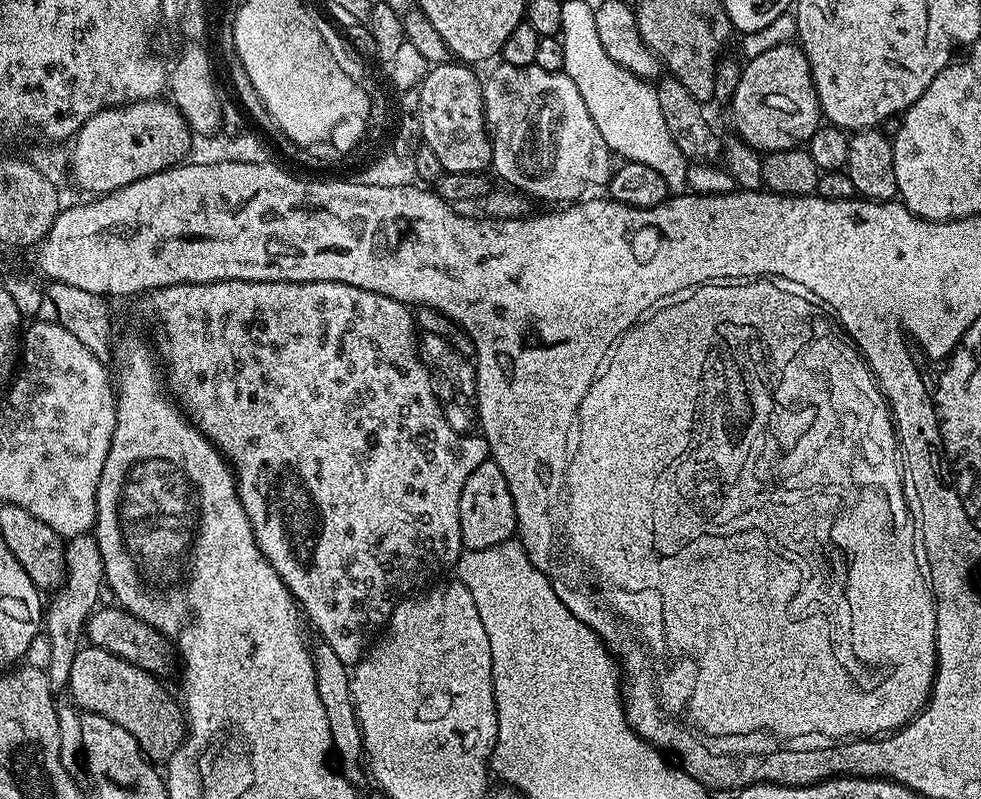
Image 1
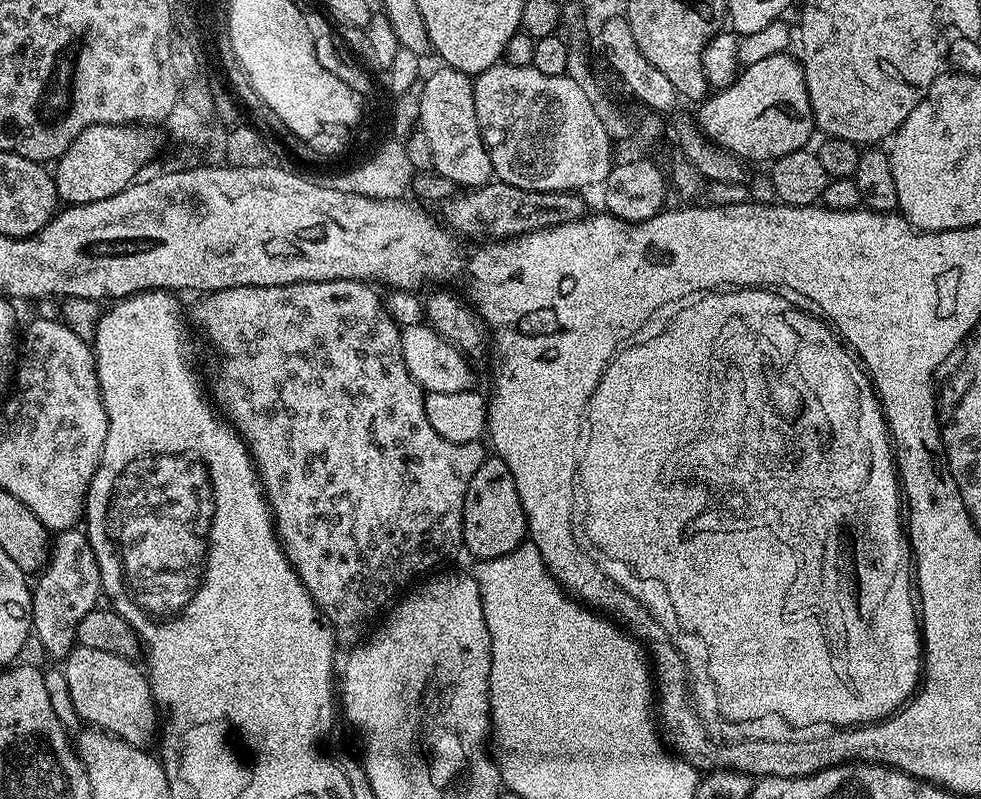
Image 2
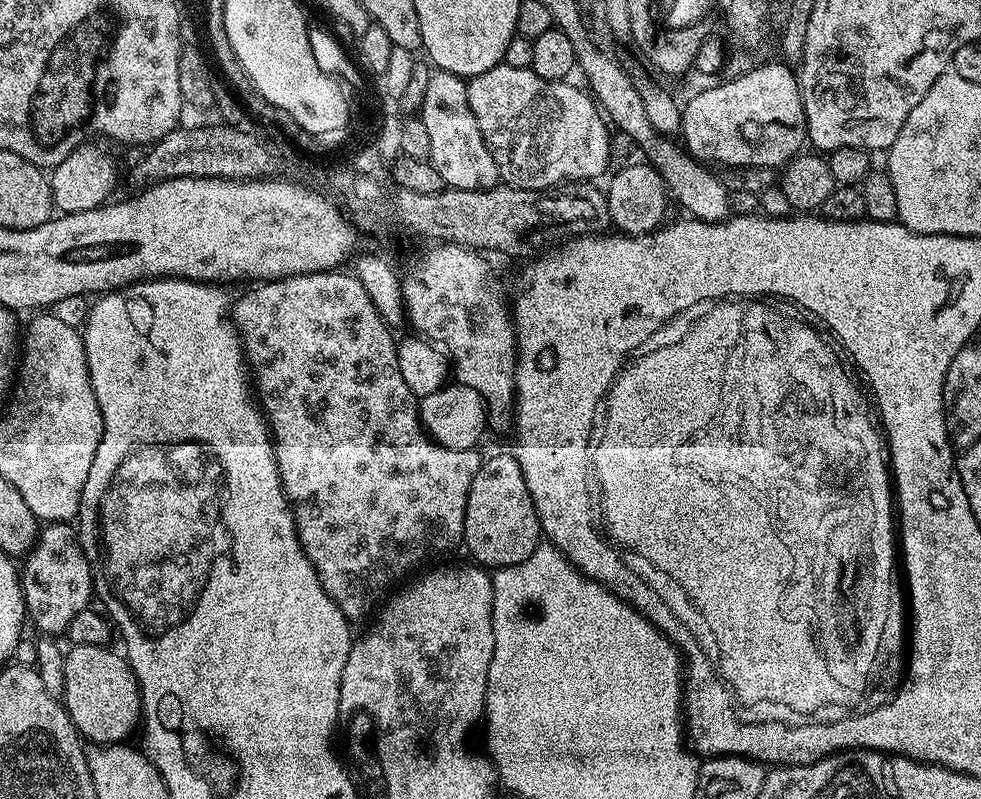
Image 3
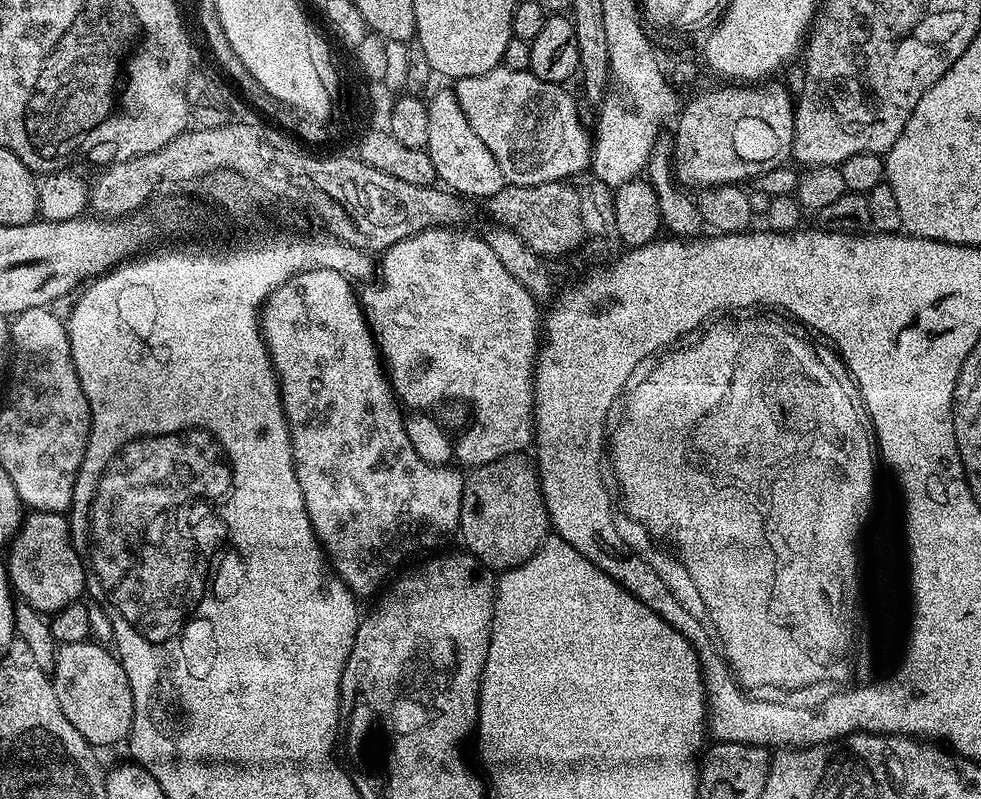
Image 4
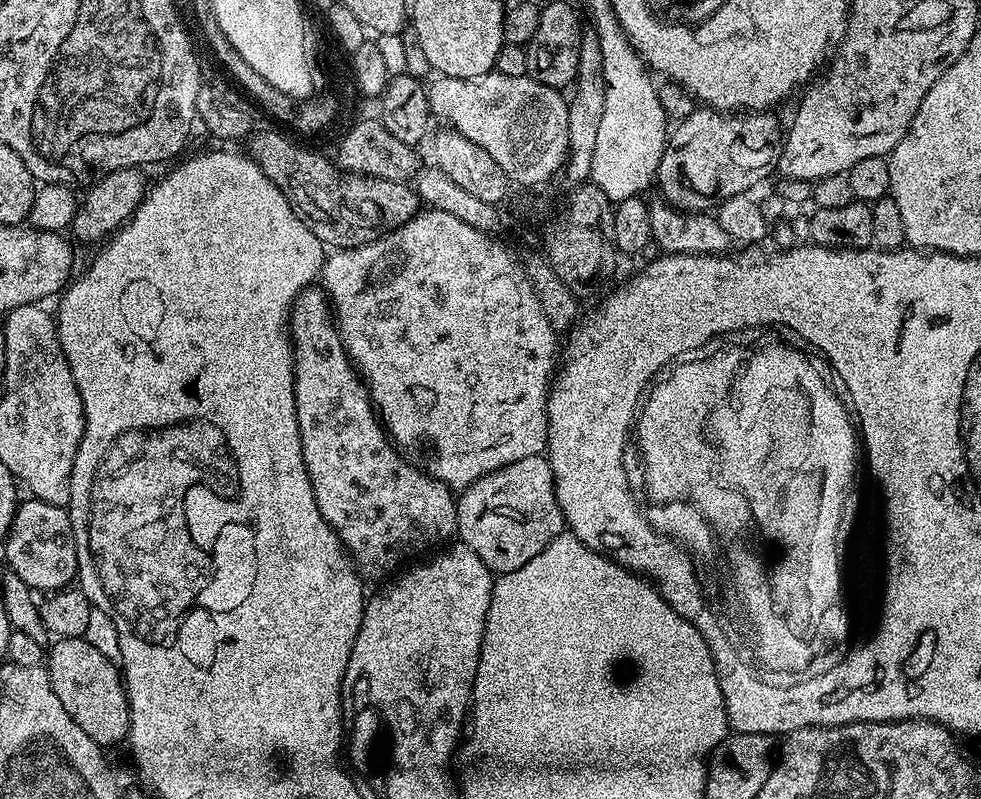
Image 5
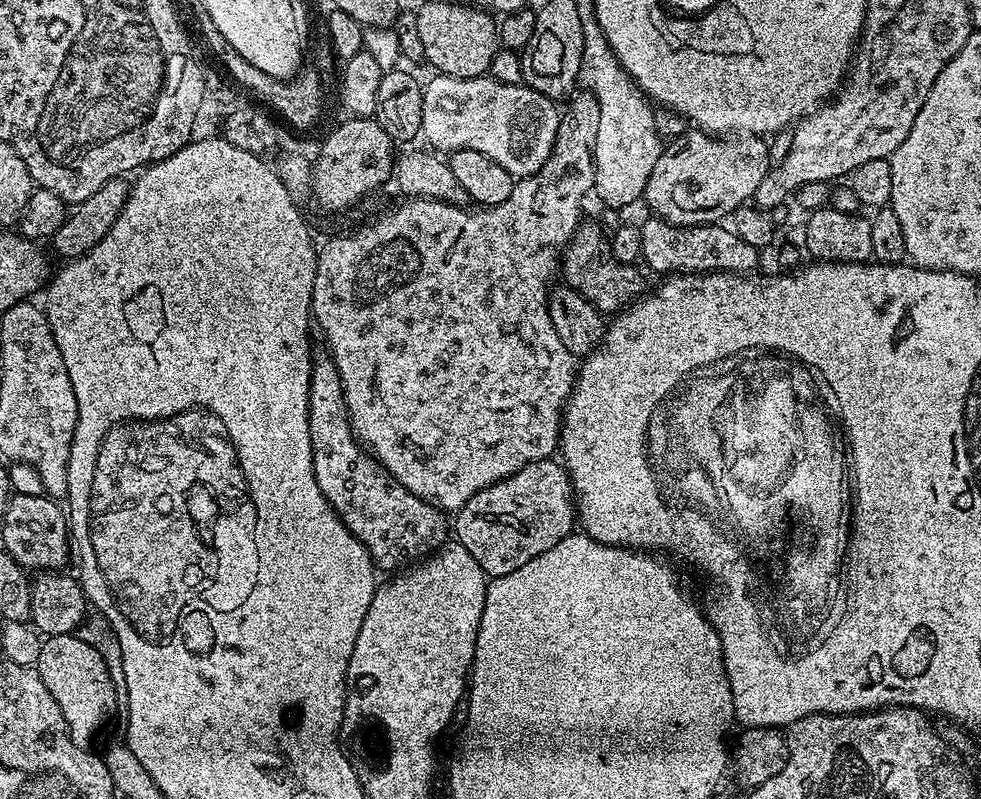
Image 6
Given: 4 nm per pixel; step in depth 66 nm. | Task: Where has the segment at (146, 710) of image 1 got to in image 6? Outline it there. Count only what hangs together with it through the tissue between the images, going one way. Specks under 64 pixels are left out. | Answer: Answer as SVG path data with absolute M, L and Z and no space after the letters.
M80 634L71 636L50 636L40 645L38 662L35 664L37 674L46 682L46 690L54 694L54 702L62 710L62 718L66 718L68 733L72 736L72 741L85 746L91 745L91 740L100 732L100 727L111 718L116 712L116 692L118 696L118 684L112 681L112 676L108 673L108 664L104 661L104 656L92 644L87 644L80 637Z

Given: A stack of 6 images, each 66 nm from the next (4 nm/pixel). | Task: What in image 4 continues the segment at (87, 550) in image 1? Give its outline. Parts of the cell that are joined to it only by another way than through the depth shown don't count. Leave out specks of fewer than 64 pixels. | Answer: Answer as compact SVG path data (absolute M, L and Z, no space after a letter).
M29 511L8 554L6 567L15 595L34 610L55 614L81 599L86 560L72 535L72 525L65 513Z

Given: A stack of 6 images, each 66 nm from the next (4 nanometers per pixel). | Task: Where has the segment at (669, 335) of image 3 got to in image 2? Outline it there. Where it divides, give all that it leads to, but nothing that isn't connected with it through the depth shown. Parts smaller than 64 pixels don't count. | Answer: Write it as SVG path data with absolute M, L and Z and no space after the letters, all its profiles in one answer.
M771 280L769 284L762 286L738 286L730 282L722 282L712 284L708 288L695 288L693 292L683 292L681 296L676 296L673 300L666 301L665 304L652 307L652 313L629 336L624 336L620 340L620 344L624 344L624 348L628 348L628 352L632 352L632 348L640 348L646 342L660 340L660 336L668 336L668 332L672 332L672 328L676 328L676 320L680 320L680 316L684 316L684 312L692 312L692 308L700 308L700 304L704 304L704 300L712 300L712 296L736 296L736 292L745 292L745 290L747 292L764 292L764 296L776 296L776 300L784 300L784 304L788 304L788 308L792 308L792 312L800 312L800 316L808 316L808 320L816 320L816 324L820 324L820 328L824 328L824 332L828 332L828 336L832 336L832 340L836 340L836 348L840 348L840 352L844 352L844 356L848 356L848 360L852 360L852 364L856 364L856 372L860 372L860 376L864 376L864 384L868 384L868 396L872 396L872 404L876 404L876 412L880 412L880 428L884 428L884 444L888 444L888 468L892 468L892 480L895 484L900 484L902 478L900 440L896 440L896 428L892 428L892 416L888 416L888 400L884 400L884 392L880 392L880 384L876 384L872 364L868 364L868 360L864 360L860 348L856 348L856 344L852 344L852 340L848 340L848 336L844 336L840 324L836 324L836 320L832 320L832 316L828 316L828 311L821 304L816 304L816 300L812 300L812 296L806 295L805 292L799 292L797 288L791 288L790 285L783 284L781 280Z

